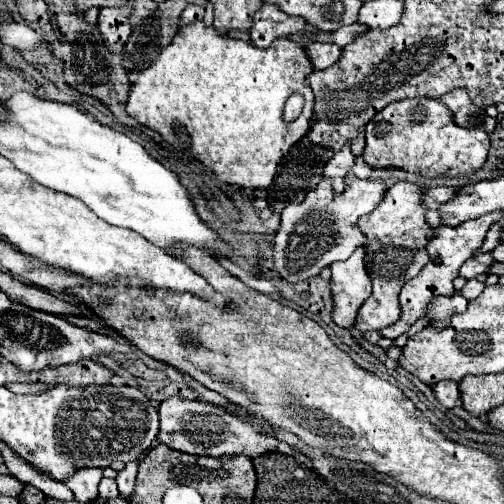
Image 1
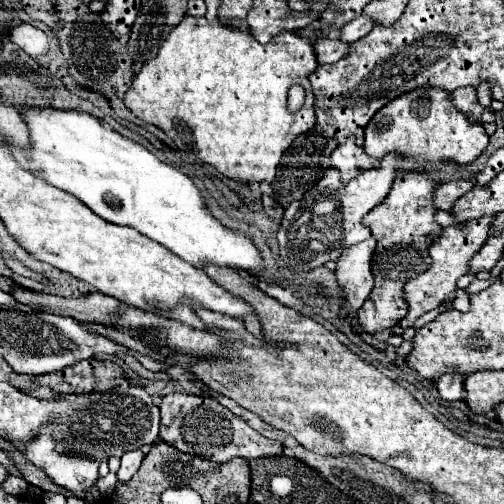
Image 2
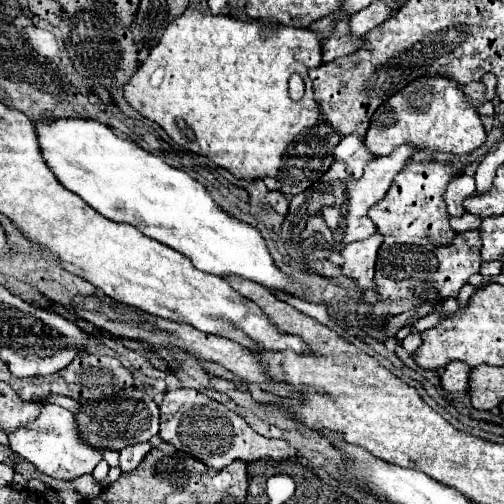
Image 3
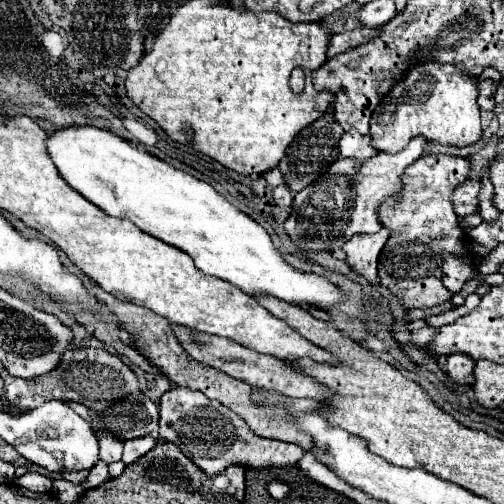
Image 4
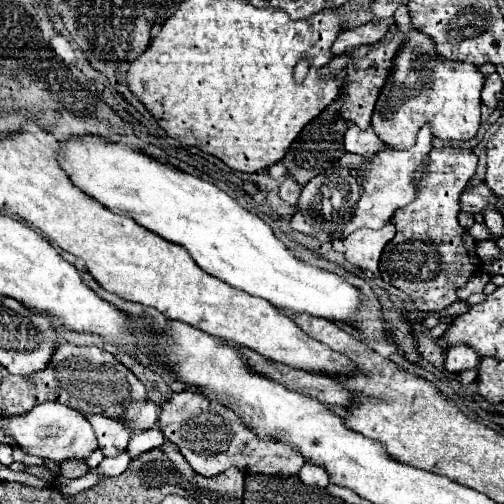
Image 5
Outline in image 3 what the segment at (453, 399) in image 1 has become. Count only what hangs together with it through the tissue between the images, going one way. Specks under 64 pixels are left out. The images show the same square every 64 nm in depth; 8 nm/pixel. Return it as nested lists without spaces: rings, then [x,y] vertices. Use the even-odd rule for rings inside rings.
[[[450,362],[440,374],[440,386],[444,392],[464,392],[468,388],[468,366],[464,362]]]

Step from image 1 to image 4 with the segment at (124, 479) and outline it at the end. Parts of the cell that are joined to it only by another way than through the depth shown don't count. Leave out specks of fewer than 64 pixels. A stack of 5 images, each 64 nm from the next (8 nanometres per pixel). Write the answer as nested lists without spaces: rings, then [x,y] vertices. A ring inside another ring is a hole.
[[[144,436],[144,438],[138,438],[138,440],[128,440],[124,442],[124,454],[122,454],[122,462],[128,466],[128,464],[134,464],[140,456],[144,456],[148,450],[152,450],[156,446],[156,440],[152,436]]]

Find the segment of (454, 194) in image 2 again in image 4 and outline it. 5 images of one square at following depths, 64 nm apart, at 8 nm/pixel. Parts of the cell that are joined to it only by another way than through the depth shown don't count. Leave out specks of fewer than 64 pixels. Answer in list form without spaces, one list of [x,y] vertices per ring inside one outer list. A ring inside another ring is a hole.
[[[464,180],[464,184],[456,186],[452,192],[452,206],[456,210],[456,216],[464,218],[468,214],[474,214],[478,208],[478,192],[480,192],[480,182],[478,180]]]

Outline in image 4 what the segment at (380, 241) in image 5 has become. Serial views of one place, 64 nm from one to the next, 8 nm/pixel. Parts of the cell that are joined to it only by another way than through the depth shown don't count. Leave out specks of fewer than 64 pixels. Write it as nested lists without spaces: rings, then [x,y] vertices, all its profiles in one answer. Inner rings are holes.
[[[380,230],[376,234],[360,234],[352,236],[342,250],[346,252],[346,264],[352,272],[364,276],[370,284],[378,284],[378,254],[388,240],[388,230]]]

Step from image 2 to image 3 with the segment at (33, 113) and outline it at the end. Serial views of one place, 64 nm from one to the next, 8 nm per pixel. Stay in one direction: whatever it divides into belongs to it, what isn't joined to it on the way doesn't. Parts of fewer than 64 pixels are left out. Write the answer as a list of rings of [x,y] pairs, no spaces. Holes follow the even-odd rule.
[[[58,118],[34,126],[44,162],[56,180],[104,218],[132,224],[142,234],[182,252],[198,270],[208,274],[236,274],[268,290],[298,290],[298,284],[274,266],[262,234],[222,212],[208,190],[184,170],[168,166],[162,158],[146,152],[126,136],[118,136],[98,120]]]

